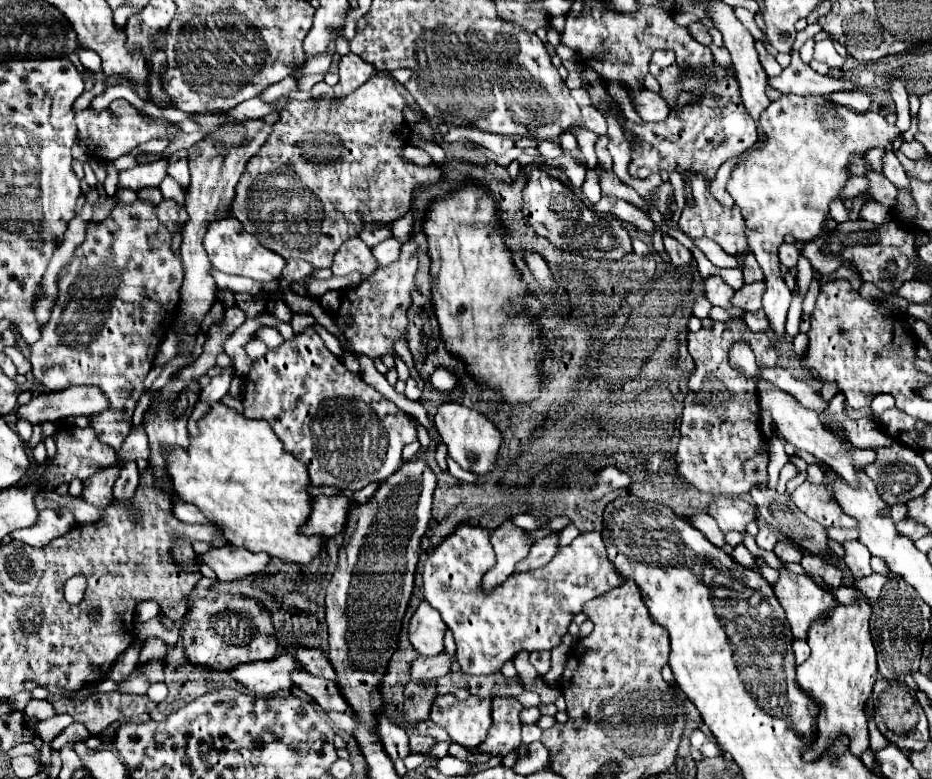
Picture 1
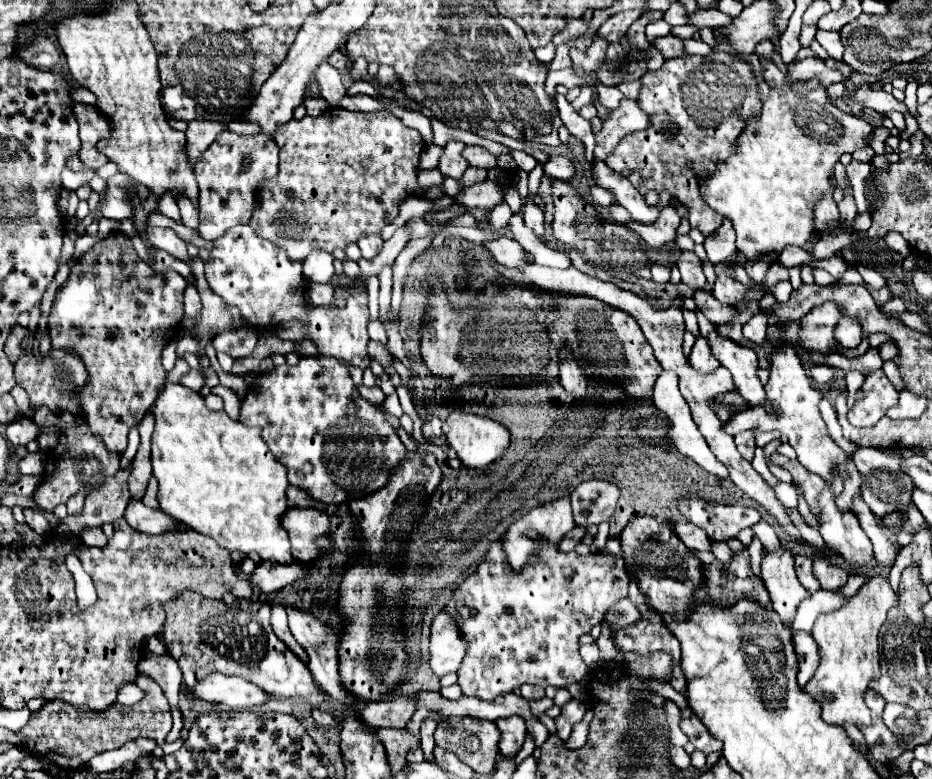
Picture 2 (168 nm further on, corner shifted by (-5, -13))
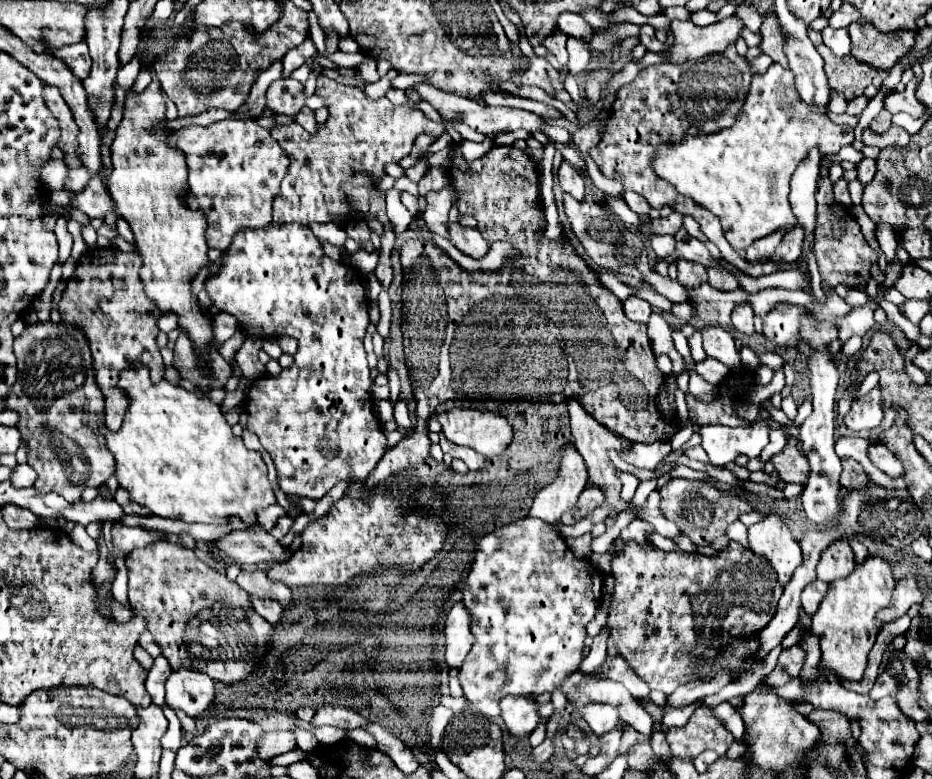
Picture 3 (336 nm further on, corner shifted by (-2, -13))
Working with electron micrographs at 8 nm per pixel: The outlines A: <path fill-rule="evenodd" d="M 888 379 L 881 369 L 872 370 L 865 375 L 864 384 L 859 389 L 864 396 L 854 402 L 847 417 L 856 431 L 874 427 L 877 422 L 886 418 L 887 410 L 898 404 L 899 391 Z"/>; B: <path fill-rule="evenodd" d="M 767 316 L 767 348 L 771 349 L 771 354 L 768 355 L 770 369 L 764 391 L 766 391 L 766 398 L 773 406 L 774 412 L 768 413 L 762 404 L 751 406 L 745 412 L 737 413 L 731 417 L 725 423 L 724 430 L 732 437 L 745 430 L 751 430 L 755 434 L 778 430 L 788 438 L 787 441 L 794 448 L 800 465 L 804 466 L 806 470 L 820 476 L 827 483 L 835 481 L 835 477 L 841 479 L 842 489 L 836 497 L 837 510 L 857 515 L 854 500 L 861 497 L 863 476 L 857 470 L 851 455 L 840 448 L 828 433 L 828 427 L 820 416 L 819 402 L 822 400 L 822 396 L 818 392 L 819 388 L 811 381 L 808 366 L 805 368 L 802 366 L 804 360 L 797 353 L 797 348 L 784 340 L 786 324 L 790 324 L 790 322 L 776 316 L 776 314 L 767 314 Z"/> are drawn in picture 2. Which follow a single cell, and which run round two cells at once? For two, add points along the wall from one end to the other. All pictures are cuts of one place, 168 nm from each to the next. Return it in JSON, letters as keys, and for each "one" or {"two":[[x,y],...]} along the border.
{"A":"one","B":"one"}

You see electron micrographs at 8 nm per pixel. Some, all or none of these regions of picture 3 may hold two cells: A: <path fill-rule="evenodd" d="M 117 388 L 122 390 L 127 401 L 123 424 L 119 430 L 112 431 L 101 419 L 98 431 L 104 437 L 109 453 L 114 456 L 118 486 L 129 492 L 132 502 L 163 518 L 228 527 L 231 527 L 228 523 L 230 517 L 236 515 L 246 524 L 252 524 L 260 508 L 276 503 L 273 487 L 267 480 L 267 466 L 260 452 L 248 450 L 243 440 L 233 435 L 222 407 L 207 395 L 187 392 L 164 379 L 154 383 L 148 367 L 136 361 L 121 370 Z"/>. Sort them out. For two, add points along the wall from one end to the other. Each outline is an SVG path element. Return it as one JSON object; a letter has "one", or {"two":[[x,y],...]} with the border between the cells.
{"A":"one"}

